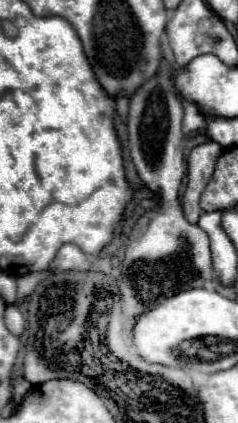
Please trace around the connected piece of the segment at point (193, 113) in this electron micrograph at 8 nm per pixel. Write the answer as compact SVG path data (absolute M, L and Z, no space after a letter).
M186 101L186 103L184 103L184 123L182 123L186 137L188 137L188 133L202 129L202 123L204 123L204 117L202 117L198 105Z

